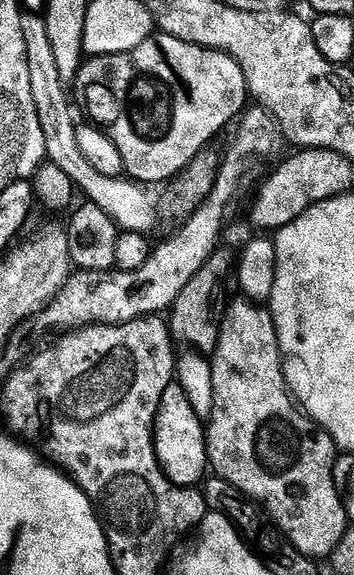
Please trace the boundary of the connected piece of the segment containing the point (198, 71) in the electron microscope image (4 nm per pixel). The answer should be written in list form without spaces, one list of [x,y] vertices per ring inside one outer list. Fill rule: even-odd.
[[[156,32],[152,37],[142,40],[142,44],[138,44],[138,48],[134,48],[130,54],[89,57],[76,72],[74,86],[80,89],[82,104],[94,104],[92,90],[100,88],[100,82],[112,84],[112,90],[116,94],[114,102],[118,104],[118,118],[103,131],[118,148],[127,177],[140,184],[147,184],[146,182],[168,184],[183,173],[190,160],[196,157],[198,146],[195,146],[195,142],[206,141],[208,134],[218,133],[227,122],[232,122],[239,116],[240,109],[245,109],[244,101],[248,102],[250,95],[248,82],[243,76],[244,69],[235,58],[215,50],[198,49],[194,44],[183,42],[163,32]],[[196,82],[205,82],[208,86],[196,86]],[[219,82],[224,85],[221,90],[216,87]],[[180,138],[185,142],[181,150]]]

